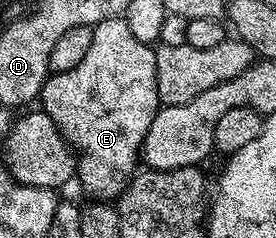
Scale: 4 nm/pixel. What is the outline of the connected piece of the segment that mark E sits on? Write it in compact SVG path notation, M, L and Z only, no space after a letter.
M110 16L108 20L103 20L101 23L94 25L93 43L90 44L85 58L78 66L73 66L73 70L69 70L68 72L51 72L48 75L47 81L43 83L43 88L39 92L38 103L41 105L42 112L49 114L49 118L53 118L53 122L73 145L77 153L77 180L78 183L83 183L84 190L91 195L88 197L95 202L114 201L116 198L122 196L128 184L131 183L133 177L136 175L137 169L141 164L143 143L153 126L153 118L157 115L161 107L159 95L157 94L157 58L155 57L155 48L138 40L133 34L133 30L129 30L127 21L123 16Z

